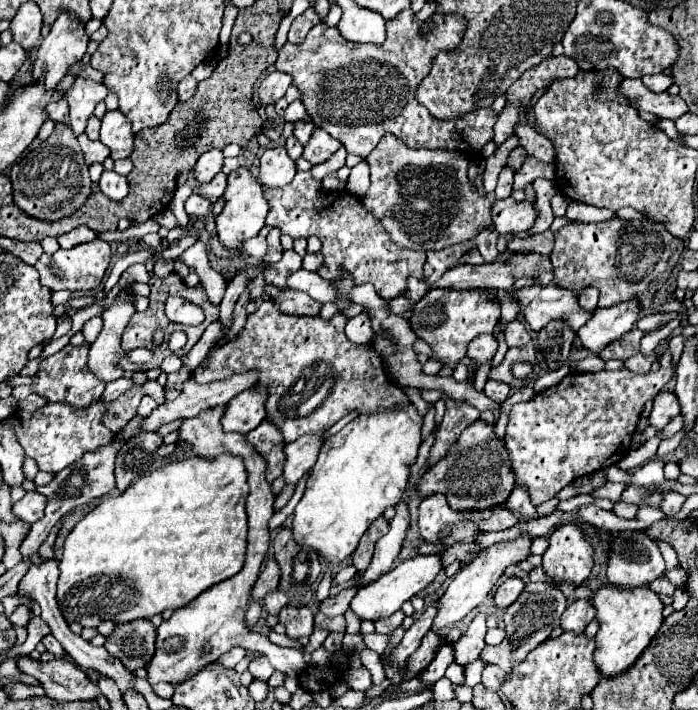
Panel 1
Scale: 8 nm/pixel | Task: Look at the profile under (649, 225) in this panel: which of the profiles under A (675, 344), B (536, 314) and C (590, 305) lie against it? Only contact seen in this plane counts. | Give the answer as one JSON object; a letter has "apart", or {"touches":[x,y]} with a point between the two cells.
{"A":"apart","B":{"touches":[563,287]},"C":{"touches":[596,288]}}

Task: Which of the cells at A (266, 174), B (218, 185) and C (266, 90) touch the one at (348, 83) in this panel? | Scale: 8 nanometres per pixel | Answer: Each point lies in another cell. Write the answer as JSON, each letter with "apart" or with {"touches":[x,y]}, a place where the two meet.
{"A":"apart","B":"apart","C":{"touches":[286,74]}}

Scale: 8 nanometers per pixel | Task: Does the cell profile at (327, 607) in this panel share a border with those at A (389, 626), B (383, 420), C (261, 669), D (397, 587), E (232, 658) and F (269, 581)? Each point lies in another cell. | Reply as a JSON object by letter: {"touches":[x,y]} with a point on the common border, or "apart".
{"A":"apart","B":{"touches":[322,600]},"C":"apart","D":{"touches":[352,598]},"E":"apart","F":"apart"}

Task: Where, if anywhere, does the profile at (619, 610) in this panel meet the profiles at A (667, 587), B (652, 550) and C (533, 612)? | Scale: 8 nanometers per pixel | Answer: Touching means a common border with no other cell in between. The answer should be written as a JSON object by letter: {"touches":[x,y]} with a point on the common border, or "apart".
{"A":{"touches":[653,590]},"B":{"touches":[631,587]},"C":"apart"}

